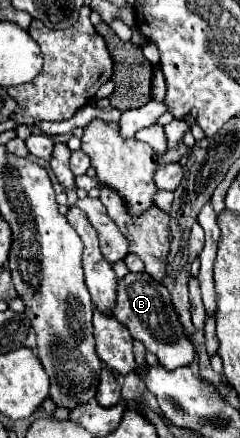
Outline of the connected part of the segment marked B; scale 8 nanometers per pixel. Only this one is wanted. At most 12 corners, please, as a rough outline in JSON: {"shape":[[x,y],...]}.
{"shape":[[147,273],[119,279],[113,315],[163,367],[197,355],[171,301]]}

